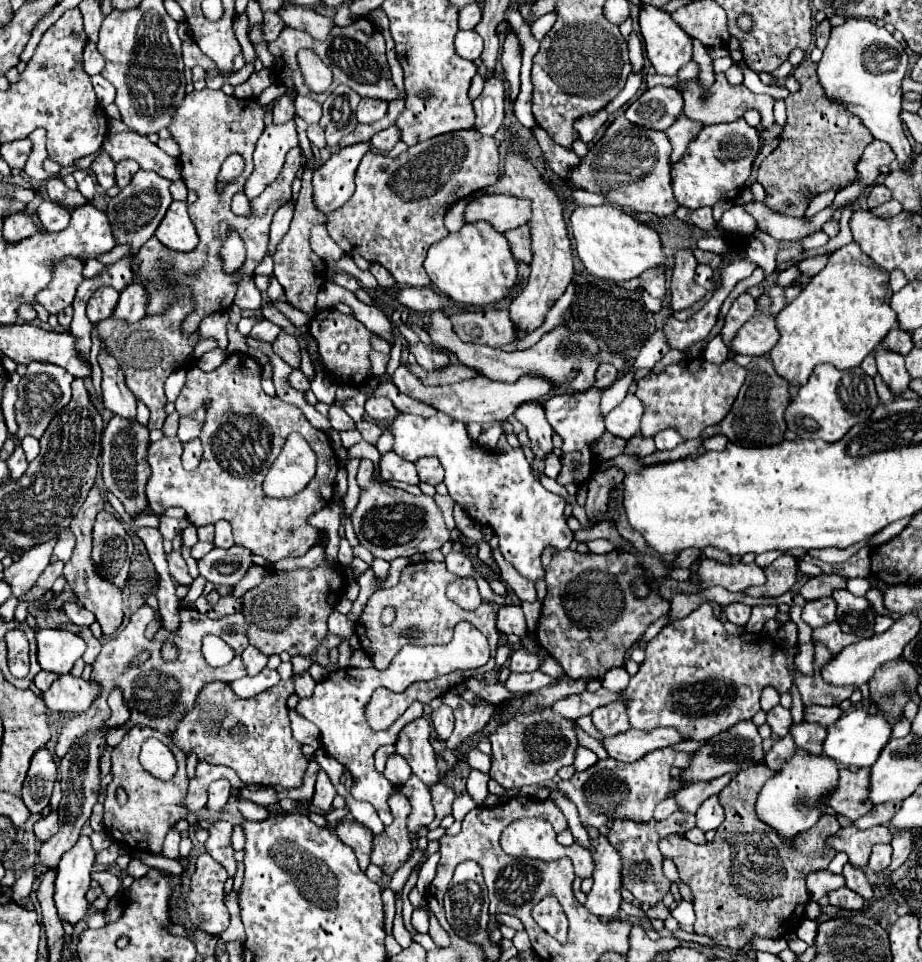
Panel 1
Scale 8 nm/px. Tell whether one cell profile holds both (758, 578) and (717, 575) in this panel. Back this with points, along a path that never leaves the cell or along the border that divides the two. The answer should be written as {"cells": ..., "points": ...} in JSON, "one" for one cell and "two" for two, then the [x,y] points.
{"cells":"one","points":[[737,570]]}

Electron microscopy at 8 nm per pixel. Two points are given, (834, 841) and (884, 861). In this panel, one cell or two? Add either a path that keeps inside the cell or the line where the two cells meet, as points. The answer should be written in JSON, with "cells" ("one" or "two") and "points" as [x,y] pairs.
{"cells":"two","points":[[868,867],[870,855],[872,854],[872,849],[874,848],[874,845],[891,844]]}

